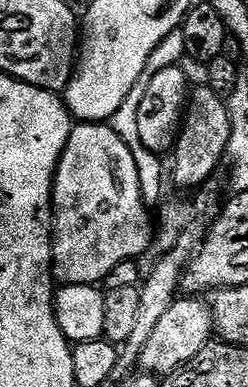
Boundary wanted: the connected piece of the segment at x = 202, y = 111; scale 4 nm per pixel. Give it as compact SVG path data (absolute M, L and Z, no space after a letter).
M207 85L191 88L182 126L176 136L176 183L180 187L199 188L217 174L220 158L225 158L232 132L232 122L225 96L214 93Z

